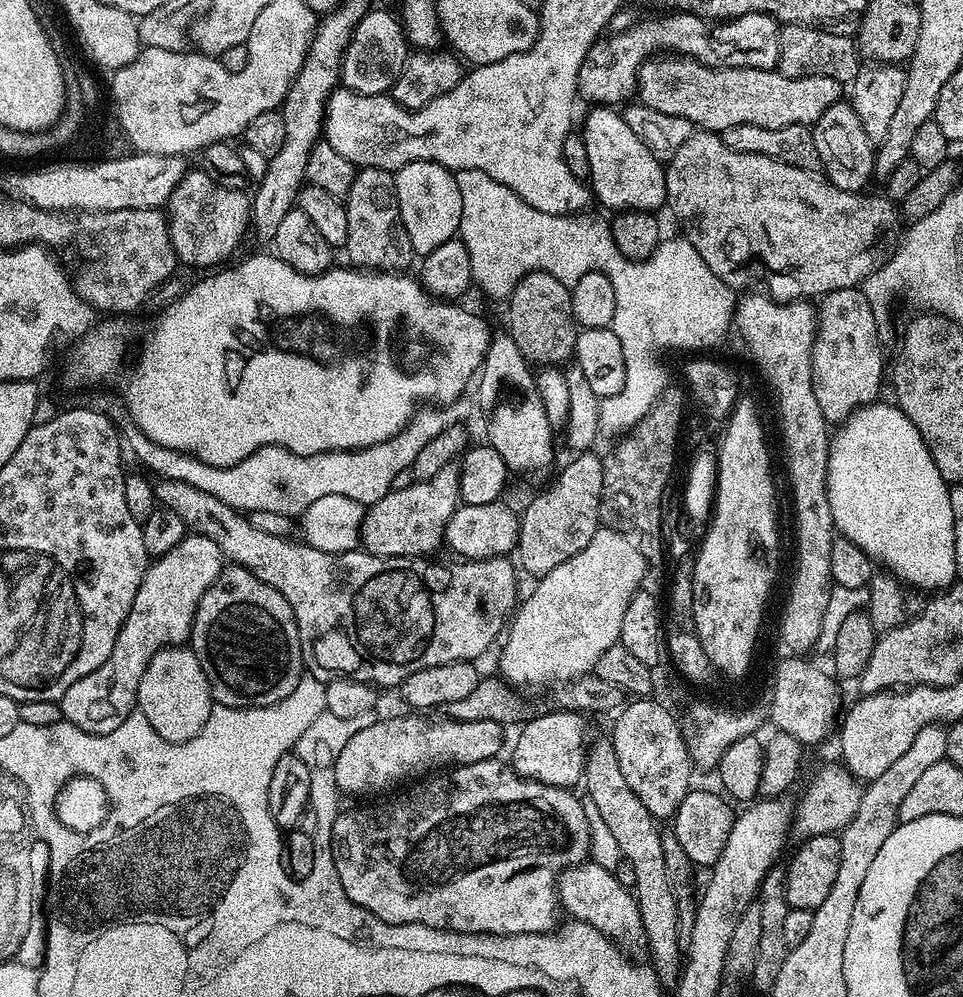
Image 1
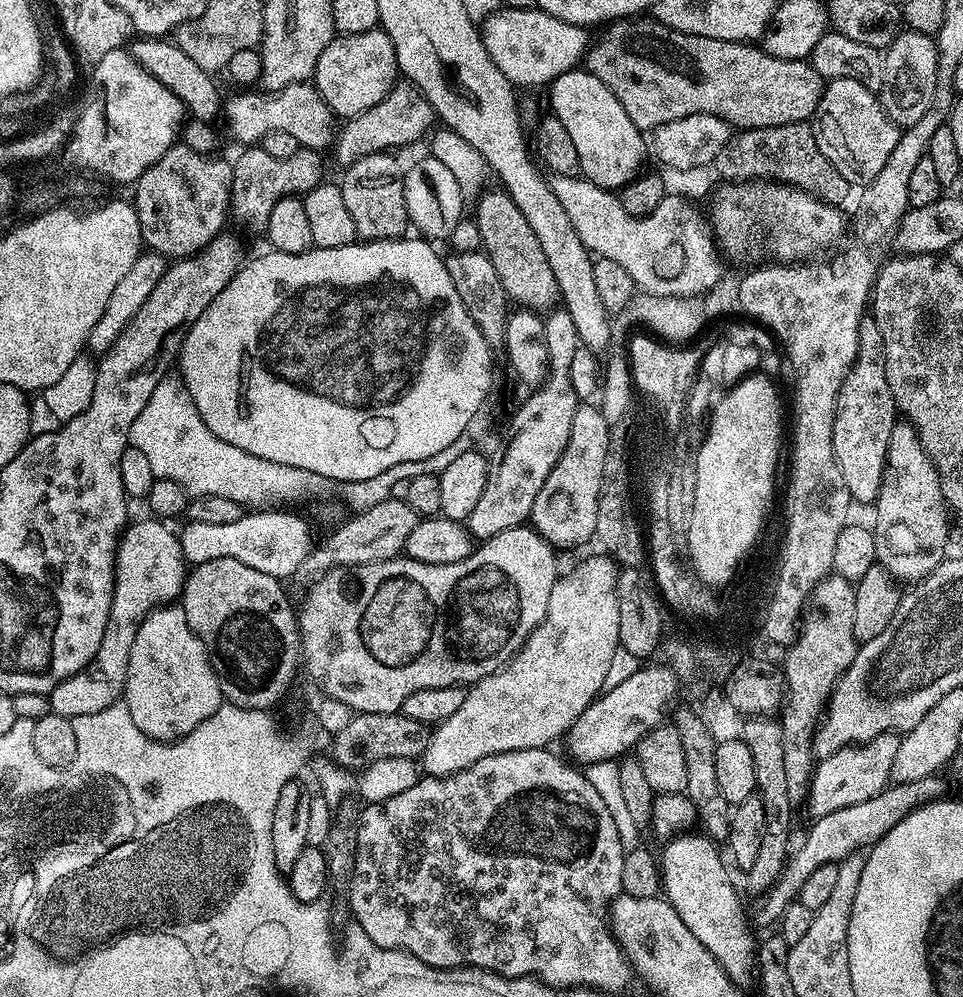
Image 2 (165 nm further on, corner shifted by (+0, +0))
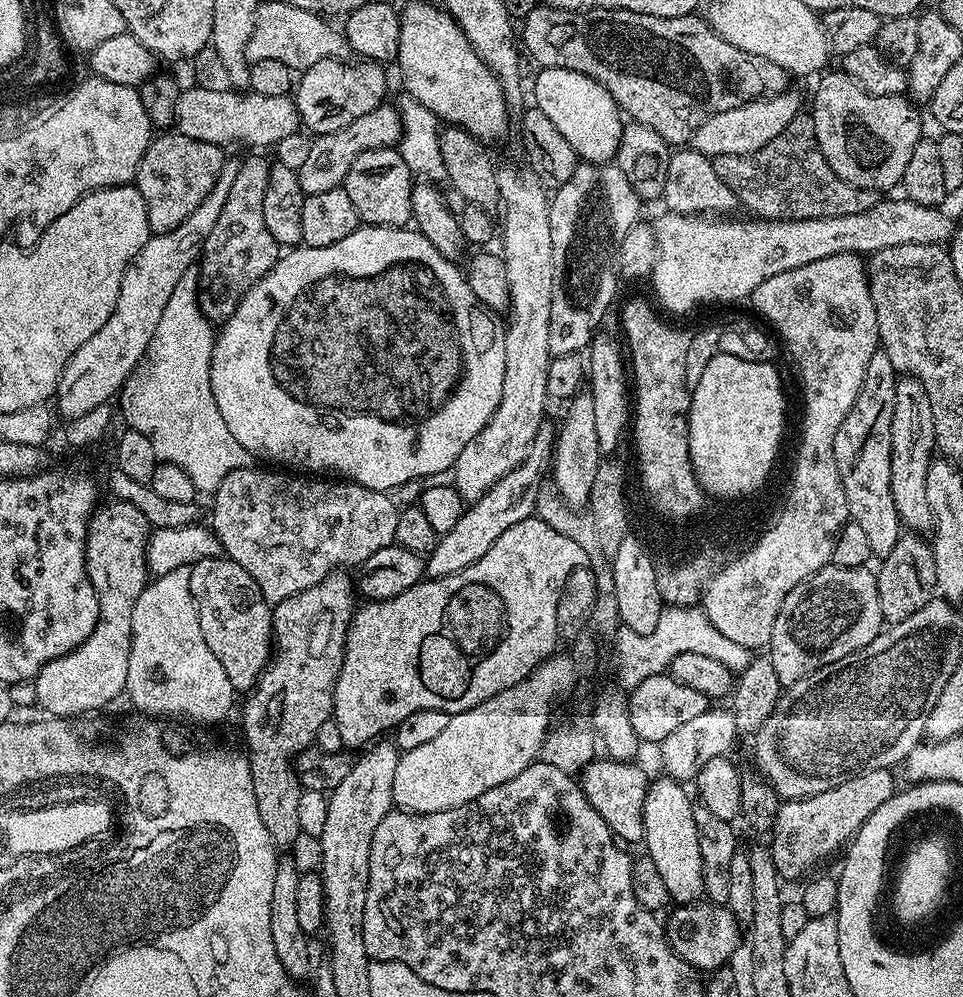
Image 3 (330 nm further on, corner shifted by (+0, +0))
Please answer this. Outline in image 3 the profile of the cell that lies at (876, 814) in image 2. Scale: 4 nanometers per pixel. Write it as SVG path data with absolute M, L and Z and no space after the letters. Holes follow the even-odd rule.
M693 902L673 907L668 914L668 920L666 919L668 945L681 960L685 960L691 968L701 973L711 974L716 969L725 967L729 963L728 959L735 954L736 947L739 944L741 947L742 924L727 906L711 902Z

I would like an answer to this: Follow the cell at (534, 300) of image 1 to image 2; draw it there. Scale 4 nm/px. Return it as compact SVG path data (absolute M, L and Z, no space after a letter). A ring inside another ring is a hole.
M504 190L487 191L476 203L474 219L480 231L482 251L488 255L490 262L494 262L494 270L498 270L498 278L502 278L509 301L529 312L552 312L561 303L558 281L538 242L538 235L530 228L525 215Z

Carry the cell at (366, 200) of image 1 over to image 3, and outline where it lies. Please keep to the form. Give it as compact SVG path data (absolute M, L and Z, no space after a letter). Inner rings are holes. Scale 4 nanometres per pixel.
M396 148L366 150L356 157L354 166L346 174L343 188L354 202L354 210L365 225L378 228L402 228L412 220L410 194L414 173L406 166Z

